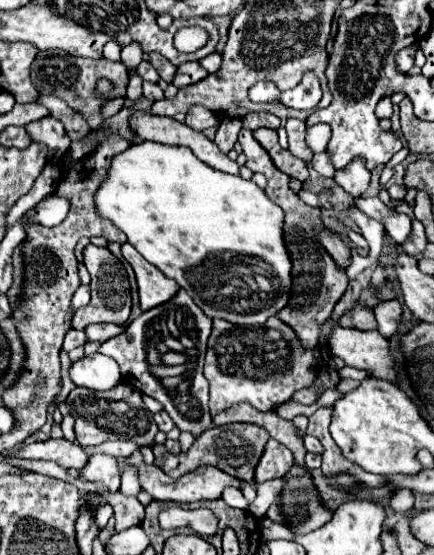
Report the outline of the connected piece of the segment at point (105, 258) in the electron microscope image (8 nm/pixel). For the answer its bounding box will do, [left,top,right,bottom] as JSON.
[71,245,131,329]

